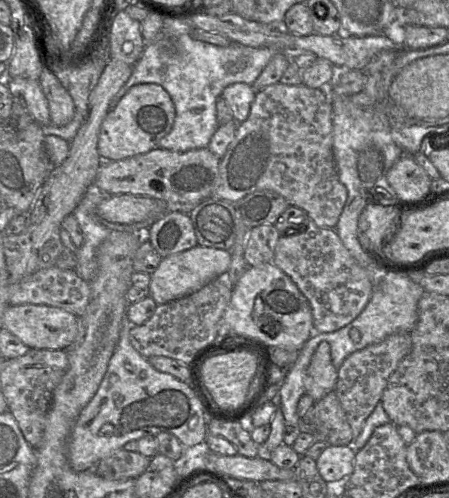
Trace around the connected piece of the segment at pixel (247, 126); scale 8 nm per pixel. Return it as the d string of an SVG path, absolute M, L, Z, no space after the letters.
M330 81L326 84L326 86L321 88L309 88L303 84L291 86L278 82L276 84L269 85L263 88L261 91L257 92L251 104L248 118L244 122L238 123L235 137L230 143L224 156L220 159L218 178L216 180L212 196L209 198L219 198L221 200L226 200L236 204L243 197L252 192L259 190L269 190L283 196L290 206L296 206L304 210L307 213L309 219L314 221L318 227L335 229L343 207L346 203L348 192L346 187L339 180L333 156L333 123L331 104L333 97L334 89L332 89Z

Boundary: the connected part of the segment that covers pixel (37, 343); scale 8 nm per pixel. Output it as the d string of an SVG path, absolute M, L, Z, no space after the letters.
M9 305L3 315L3 329L18 337L30 349L65 350L77 337L79 317L44 305Z

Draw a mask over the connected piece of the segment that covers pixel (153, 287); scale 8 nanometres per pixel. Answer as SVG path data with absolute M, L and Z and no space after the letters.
M196 245L189 250L162 258L155 272L151 274L148 295L157 305L163 305L193 294L219 275L227 272L231 256L228 250Z

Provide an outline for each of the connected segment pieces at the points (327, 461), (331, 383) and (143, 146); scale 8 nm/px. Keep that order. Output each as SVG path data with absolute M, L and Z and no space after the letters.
M329 445L316 460L318 471L326 482L349 478L354 469L355 456L353 445Z
M321 342L304 374L305 392L317 402L334 391L337 378L338 370L331 360L330 345L327 342Z
M155 83L133 86L116 107L109 110L101 124L98 139L99 155L103 159L118 161L157 148L160 140L171 131L175 116L174 103L162 86Z

